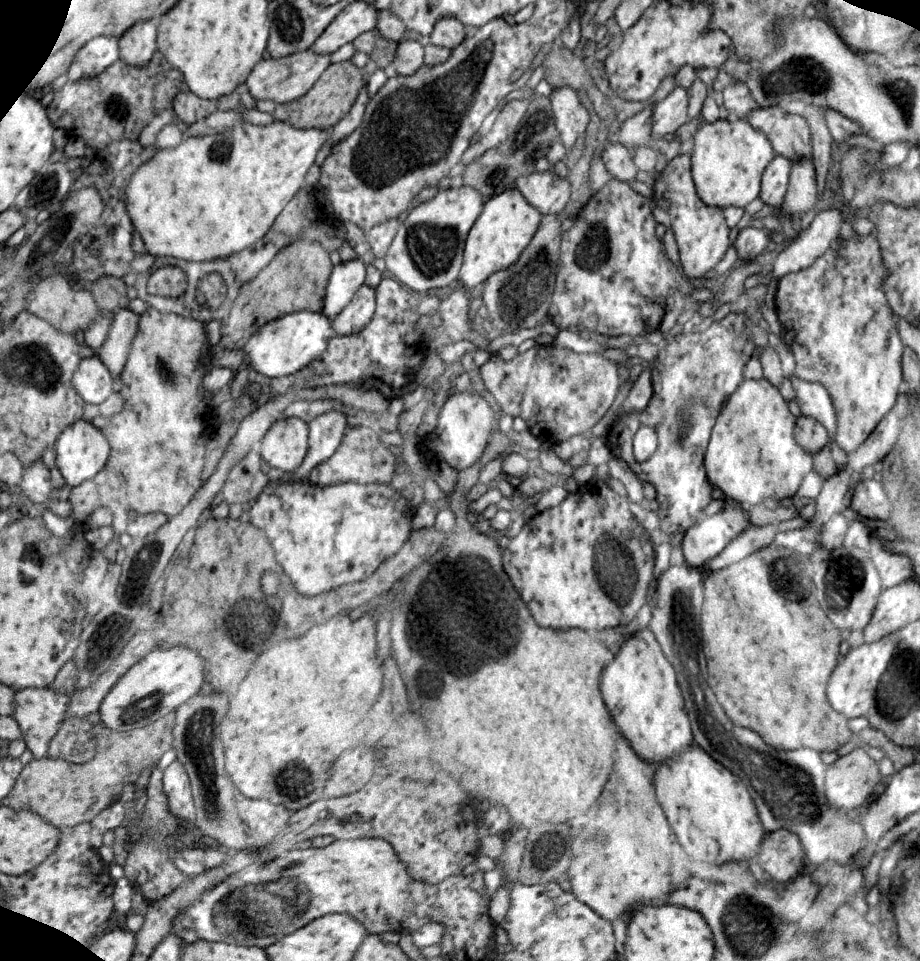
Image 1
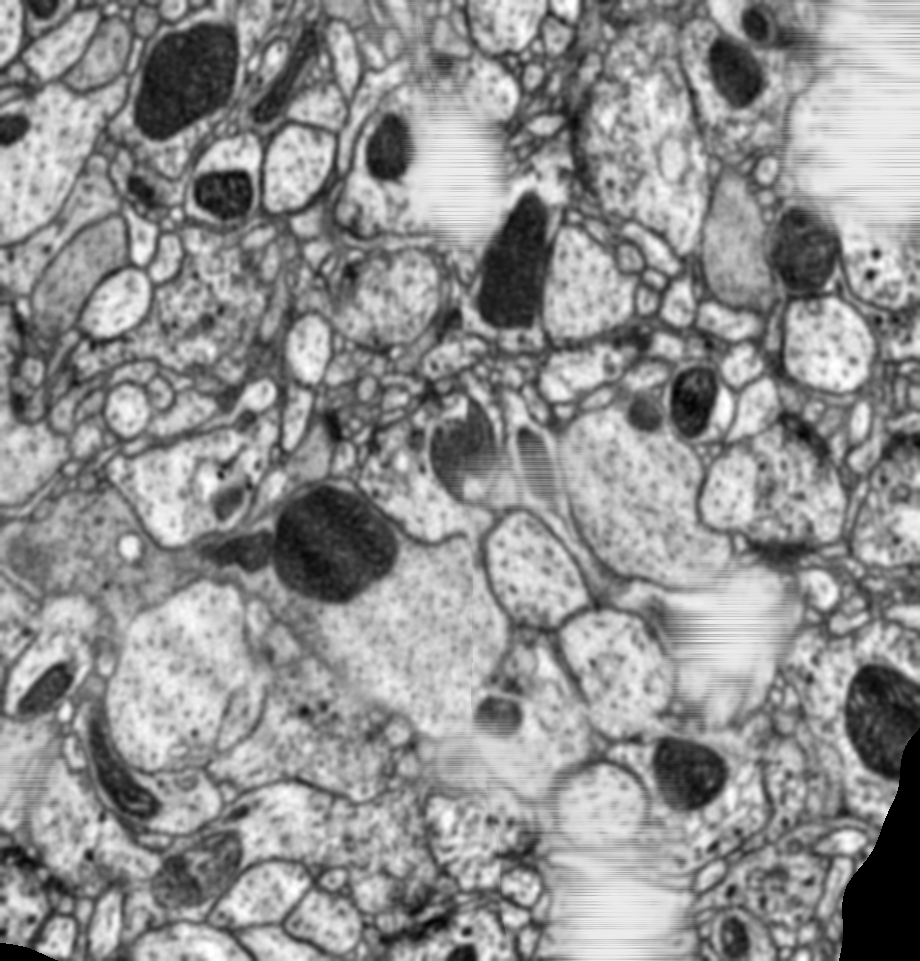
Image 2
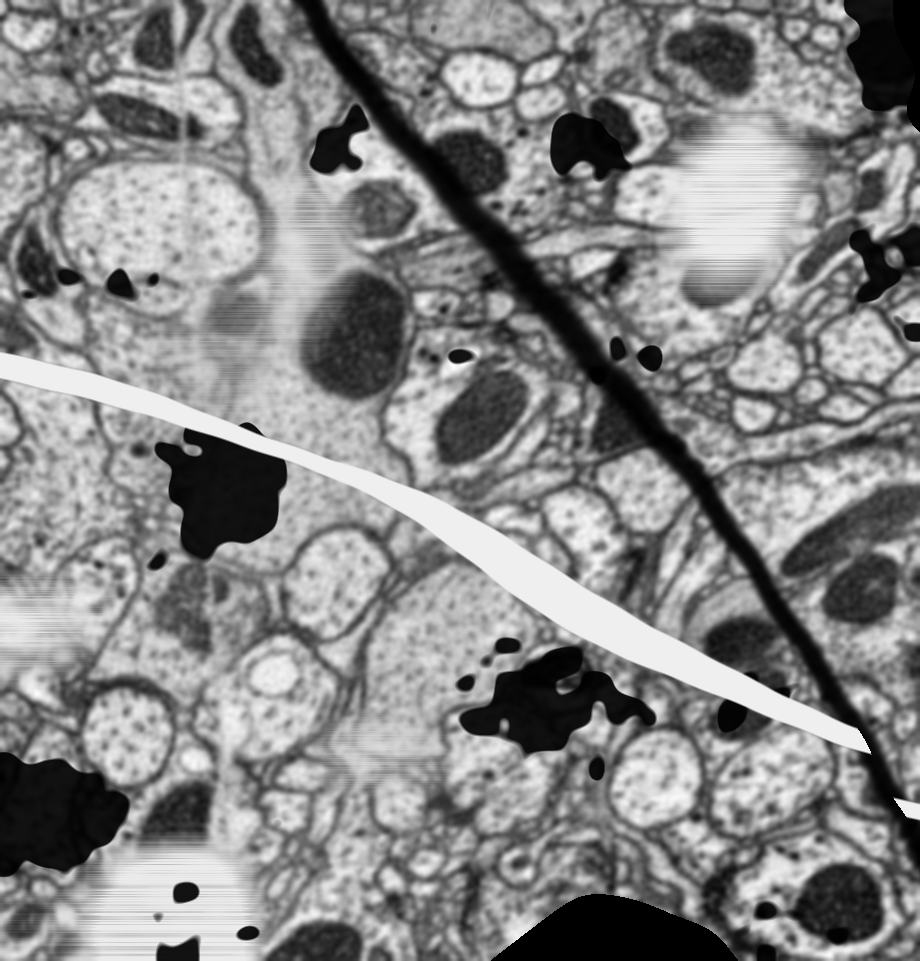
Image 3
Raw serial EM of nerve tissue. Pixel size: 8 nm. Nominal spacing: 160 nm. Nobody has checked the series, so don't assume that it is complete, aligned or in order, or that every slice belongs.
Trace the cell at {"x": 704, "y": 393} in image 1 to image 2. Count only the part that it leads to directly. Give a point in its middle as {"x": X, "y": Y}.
{"x": 515, "y": 222}

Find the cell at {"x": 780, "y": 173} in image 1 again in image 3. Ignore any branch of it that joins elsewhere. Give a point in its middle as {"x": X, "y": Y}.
{"x": 841, "y": 407}

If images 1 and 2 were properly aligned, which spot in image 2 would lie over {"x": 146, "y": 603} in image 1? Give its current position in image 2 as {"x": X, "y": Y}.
{"x": 13, "y": 599}

